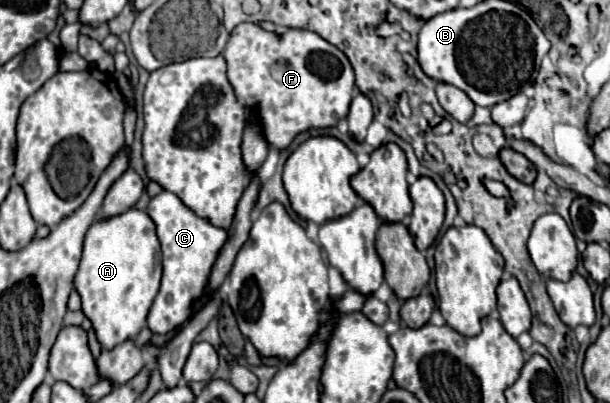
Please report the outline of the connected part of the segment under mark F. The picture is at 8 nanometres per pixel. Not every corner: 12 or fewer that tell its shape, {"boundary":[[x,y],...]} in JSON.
{"boundary":[[242,23],[224,59],[286,149],[348,115],[354,69],[318,33]]}

